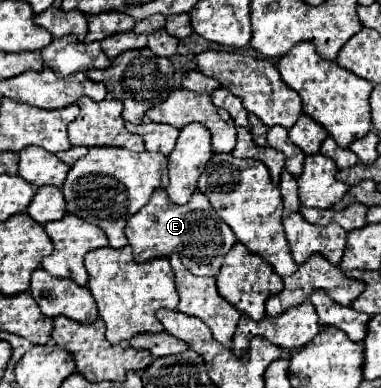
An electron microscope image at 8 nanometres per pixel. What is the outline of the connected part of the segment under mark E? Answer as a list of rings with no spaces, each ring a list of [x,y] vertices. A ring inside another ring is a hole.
[[[166,191],[152,193],[150,201],[136,215],[132,215],[132,219],[128,219],[124,233],[136,263],[146,263],[156,257],[170,257],[172,253],[178,253],[184,267],[200,277],[216,277],[224,263],[224,255],[236,243],[232,229],[216,215],[208,197],[200,191],[192,195],[190,203],[186,205],[172,203]]]

